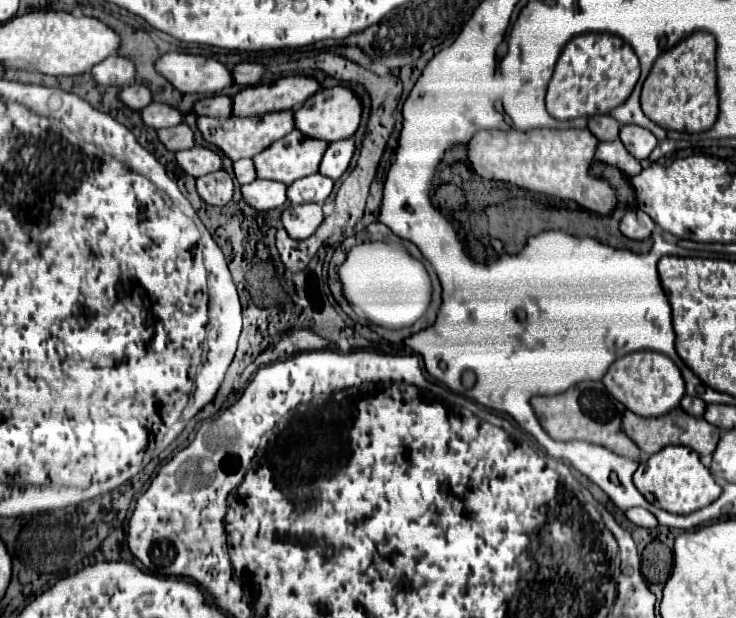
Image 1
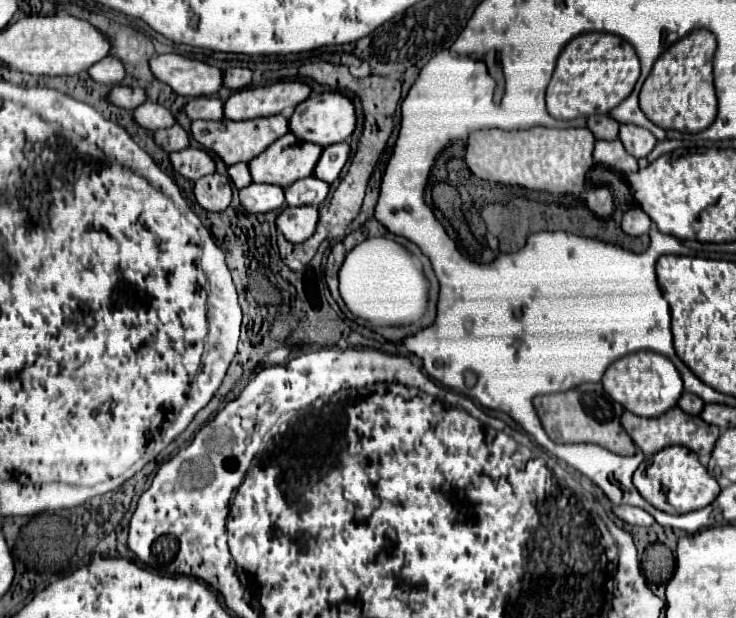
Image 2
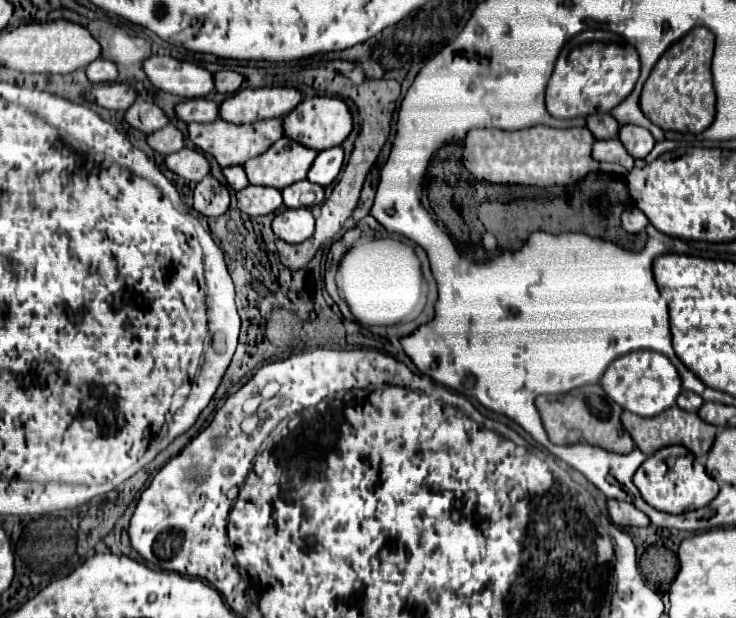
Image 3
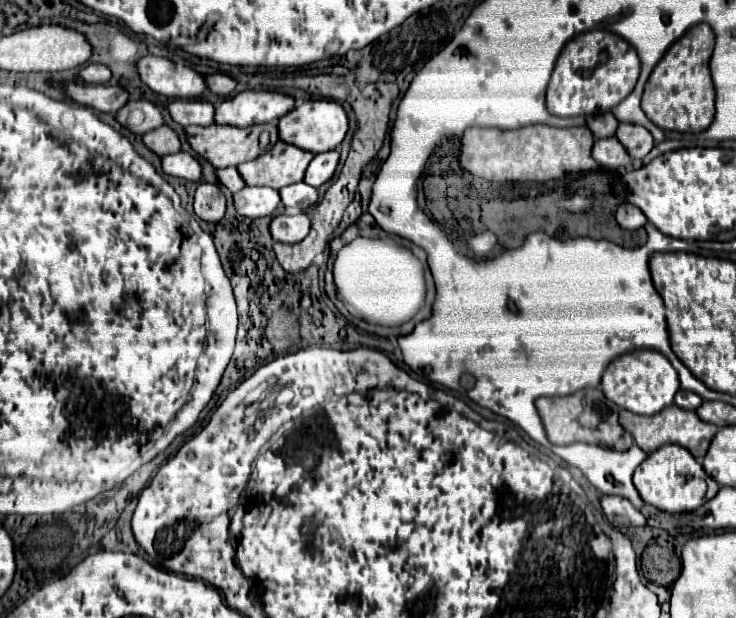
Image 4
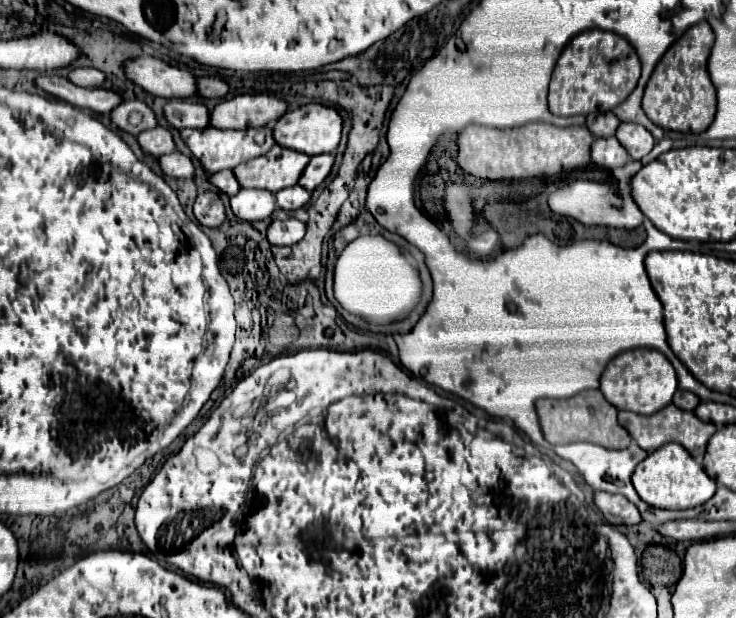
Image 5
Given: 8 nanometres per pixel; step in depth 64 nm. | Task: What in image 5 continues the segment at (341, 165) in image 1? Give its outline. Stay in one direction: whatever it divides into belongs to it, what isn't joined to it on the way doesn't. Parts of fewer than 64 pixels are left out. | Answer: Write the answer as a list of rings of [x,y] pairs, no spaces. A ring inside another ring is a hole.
[[[320,154],[320,156],[312,156],[306,170],[302,172],[302,178],[298,180],[298,184],[306,190],[314,190],[316,186],[320,186],[326,176],[330,174],[330,168],[334,164],[334,158],[330,154]]]

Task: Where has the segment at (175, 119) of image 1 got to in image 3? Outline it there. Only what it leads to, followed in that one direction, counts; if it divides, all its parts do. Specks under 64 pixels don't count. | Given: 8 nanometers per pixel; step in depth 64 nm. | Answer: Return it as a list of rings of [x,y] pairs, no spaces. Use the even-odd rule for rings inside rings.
[[[136,100],[126,112],[124,112],[124,120],[144,132],[144,134],[150,134],[150,132],[156,132],[160,128],[164,128],[168,124],[168,118],[166,114],[152,102],[144,102],[144,100]]]

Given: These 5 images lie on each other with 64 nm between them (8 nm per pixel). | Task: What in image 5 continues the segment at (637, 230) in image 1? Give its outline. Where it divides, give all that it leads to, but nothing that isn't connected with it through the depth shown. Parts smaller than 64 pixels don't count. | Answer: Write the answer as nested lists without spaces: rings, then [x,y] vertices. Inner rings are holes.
[[[628,162],[626,166],[612,170],[612,186],[604,186],[598,182],[590,182],[590,180],[576,180],[574,184],[556,190],[554,194],[550,194],[548,204],[554,212],[570,216],[586,226],[608,226],[608,228],[636,228],[642,224],[644,214],[640,212],[638,204],[634,202],[632,194],[630,194],[630,180],[632,176],[642,168],[640,162]]]

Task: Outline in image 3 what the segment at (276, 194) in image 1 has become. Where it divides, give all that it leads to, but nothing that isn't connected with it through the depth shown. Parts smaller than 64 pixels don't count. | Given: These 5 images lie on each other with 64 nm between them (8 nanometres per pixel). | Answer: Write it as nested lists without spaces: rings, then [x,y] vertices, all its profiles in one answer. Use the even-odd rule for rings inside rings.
[[[246,186],[236,194],[238,210],[248,216],[272,214],[282,206],[282,194],[270,186]]]

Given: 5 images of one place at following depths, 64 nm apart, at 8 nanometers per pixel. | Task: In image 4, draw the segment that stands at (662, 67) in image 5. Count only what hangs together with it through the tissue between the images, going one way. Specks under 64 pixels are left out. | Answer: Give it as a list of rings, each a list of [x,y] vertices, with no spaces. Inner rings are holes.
[[[698,24],[690,28],[678,42],[674,42],[656,64],[642,96],[642,110],[656,126],[660,126],[662,130],[702,132],[712,124],[715,114],[715,89],[708,68],[712,50],[712,28],[708,24]]]

